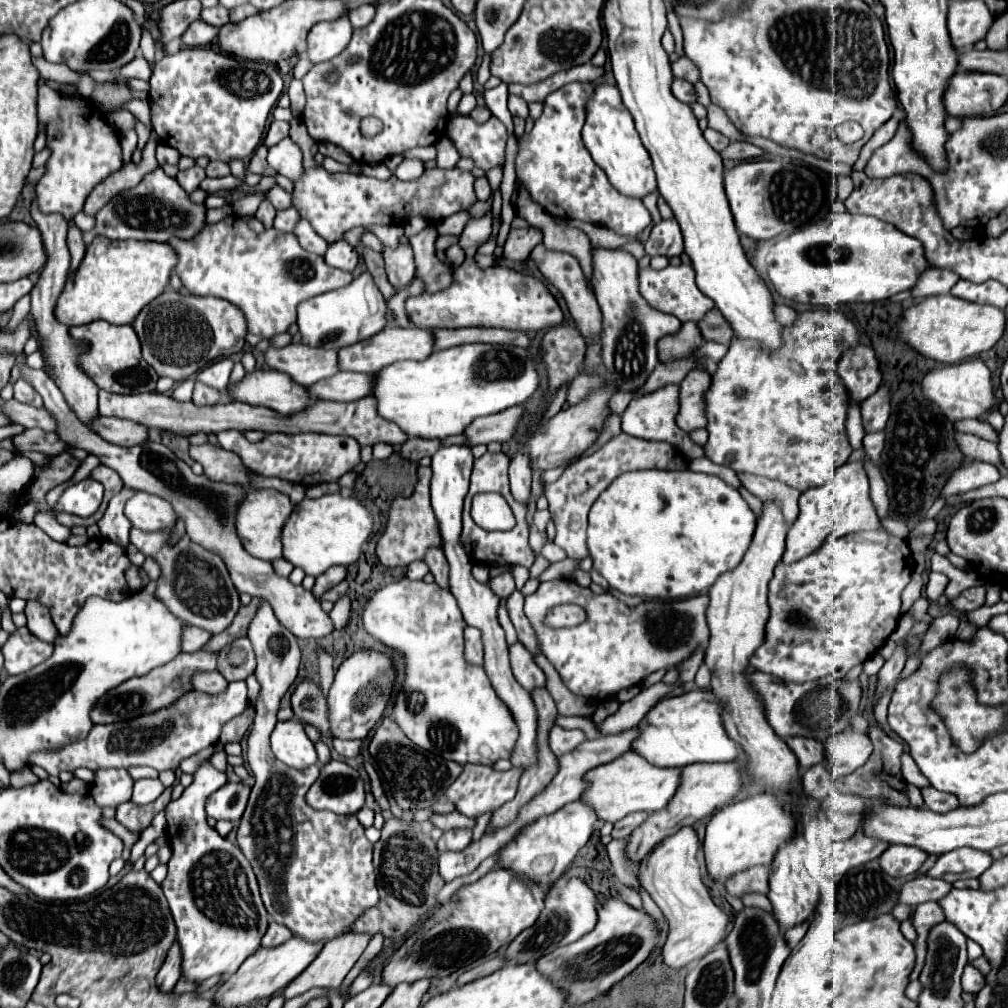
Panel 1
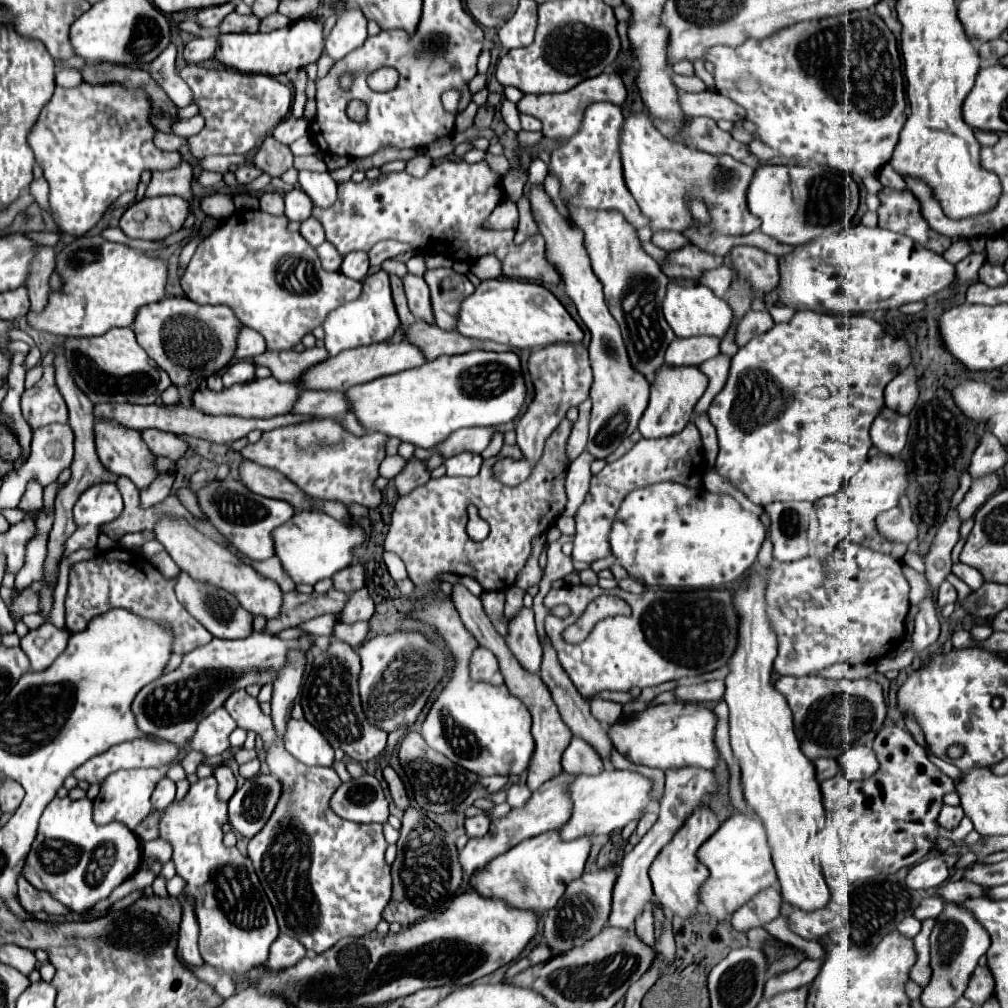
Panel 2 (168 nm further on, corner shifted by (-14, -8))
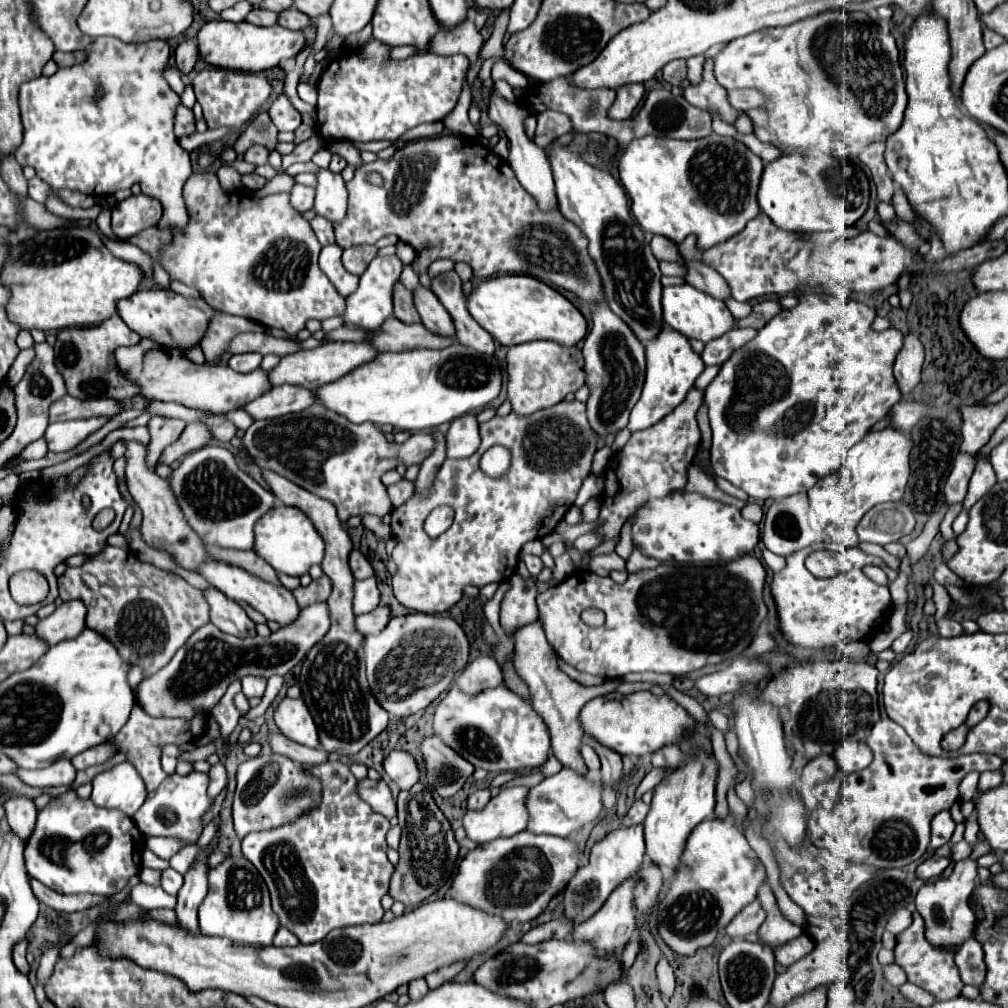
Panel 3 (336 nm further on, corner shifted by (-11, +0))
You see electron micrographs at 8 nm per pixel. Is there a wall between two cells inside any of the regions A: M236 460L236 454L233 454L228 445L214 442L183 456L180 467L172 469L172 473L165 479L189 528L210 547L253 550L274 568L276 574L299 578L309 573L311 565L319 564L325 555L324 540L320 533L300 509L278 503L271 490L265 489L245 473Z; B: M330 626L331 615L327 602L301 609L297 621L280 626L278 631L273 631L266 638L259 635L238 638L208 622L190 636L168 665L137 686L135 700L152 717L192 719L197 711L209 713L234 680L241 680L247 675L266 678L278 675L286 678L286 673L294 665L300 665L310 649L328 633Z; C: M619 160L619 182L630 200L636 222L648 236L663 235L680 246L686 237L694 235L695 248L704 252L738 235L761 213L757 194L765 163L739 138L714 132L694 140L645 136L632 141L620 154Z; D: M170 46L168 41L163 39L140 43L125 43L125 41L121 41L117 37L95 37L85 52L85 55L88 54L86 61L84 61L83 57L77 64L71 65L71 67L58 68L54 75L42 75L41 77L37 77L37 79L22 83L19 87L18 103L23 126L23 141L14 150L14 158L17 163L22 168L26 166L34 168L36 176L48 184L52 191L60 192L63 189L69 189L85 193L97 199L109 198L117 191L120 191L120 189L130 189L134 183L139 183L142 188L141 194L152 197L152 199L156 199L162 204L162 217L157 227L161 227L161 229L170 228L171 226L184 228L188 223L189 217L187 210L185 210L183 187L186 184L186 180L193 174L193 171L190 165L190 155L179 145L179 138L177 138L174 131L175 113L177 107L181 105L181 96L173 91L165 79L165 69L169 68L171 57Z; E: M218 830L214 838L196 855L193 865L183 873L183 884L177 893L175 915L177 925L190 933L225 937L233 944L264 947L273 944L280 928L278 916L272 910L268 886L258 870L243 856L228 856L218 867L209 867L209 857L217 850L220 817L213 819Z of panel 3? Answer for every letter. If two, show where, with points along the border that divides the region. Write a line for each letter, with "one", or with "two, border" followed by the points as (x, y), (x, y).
A: two, border (276, 501), (253, 525), (252, 549)
B: one
C: one
D: one
E: two, border (210, 868), (207, 873), (207, 892), (197, 911), (199, 931)

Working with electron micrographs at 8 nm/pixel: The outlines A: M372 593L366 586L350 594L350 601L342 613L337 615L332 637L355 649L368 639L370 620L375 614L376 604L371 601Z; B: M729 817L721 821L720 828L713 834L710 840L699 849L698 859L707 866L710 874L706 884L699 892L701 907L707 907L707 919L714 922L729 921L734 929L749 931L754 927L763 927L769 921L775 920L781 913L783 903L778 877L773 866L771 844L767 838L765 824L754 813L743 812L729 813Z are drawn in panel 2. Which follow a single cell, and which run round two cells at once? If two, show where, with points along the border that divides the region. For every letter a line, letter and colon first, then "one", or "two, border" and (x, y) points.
A: two, border (369, 622), (353, 622), (337, 623)
B: two, border (776, 885), (760, 889), (750, 899), (741, 904), (729, 916), (729, 920)

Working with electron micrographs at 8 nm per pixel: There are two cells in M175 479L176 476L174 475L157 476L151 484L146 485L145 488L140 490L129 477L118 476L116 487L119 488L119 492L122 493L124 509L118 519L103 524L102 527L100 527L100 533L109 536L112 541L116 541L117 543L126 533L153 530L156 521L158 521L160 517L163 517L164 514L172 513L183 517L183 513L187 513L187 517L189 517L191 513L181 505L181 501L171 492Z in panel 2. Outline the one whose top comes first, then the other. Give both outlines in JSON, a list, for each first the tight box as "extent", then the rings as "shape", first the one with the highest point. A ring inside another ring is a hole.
[{"extent":[140,475,174,509],"shape":[[[174,475],[157,476],[155,480],[140,490],[140,508],[149,509],[166,500],[172,494]]]},{"extent":[100,476,191,543],"shape":[[[118,476],[116,487],[122,493],[124,502],[123,512],[118,519],[103,524],[100,527],[100,533],[109,536],[116,543],[126,533],[135,533],[138,531],[153,530],[156,521],[164,514],[176,514],[183,517],[183,513],[187,513],[187,517],[191,515],[181,501],[177,499],[175,494],[170,494],[166,500],[150,507],[149,509],[140,508],[140,489],[129,479],[129,477]]]}]

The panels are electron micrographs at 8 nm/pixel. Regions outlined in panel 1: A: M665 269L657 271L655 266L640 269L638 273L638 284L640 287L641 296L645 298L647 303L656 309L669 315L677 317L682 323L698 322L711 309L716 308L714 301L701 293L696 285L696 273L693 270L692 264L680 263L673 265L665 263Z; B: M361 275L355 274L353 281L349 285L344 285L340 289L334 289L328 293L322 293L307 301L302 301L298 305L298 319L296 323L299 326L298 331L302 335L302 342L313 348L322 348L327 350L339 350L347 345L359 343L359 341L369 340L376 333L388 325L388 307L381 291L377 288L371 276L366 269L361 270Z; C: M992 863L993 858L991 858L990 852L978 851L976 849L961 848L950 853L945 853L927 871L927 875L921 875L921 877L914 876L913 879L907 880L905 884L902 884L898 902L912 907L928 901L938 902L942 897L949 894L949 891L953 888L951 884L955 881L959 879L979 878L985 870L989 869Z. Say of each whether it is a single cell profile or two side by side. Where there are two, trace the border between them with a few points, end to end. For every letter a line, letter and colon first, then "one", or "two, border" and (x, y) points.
A: one
B: one
C: two, border (927, 875), (943, 878), (952, 883)

